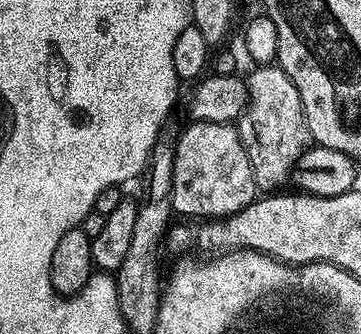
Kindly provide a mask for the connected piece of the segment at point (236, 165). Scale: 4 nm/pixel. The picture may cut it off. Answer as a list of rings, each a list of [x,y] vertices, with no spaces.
[[[193,122],[175,140],[173,150],[173,210],[181,216],[224,218],[258,199],[259,189],[247,150],[233,124]]]

